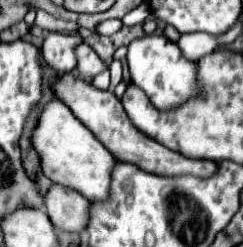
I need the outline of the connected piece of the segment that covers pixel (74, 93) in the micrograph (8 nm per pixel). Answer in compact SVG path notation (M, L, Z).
M70 72L60 74L52 86L52 92L56 94L56 98L60 98L70 110L72 114L90 130L94 132L94 136L104 144L104 148L120 162L130 162L134 166L138 166L144 172L152 172L158 176L180 176L180 174L192 174L192 176L200 176L200 178L208 178L210 174L216 172L216 162L212 160L194 160L194 158L186 158L180 152L174 152L170 148L166 148L164 144L156 142L154 138L146 136L144 132L136 130L130 122L128 116L124 114L124 108L120 104L120 100L112 94L112 92L104 92L98 90L96 86L92 86L90 82L72 76Z

